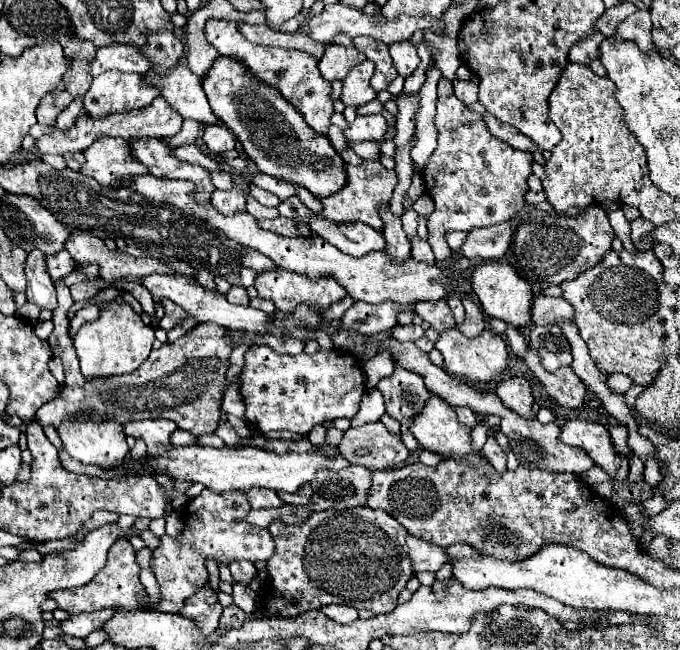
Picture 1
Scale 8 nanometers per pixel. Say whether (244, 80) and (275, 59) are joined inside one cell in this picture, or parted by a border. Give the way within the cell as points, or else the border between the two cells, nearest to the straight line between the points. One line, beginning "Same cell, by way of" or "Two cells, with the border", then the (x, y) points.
Two cells, with the border (218, 55), (239, 60), (239, 62), (242, 62), (249, 68), (253, 76), (262, 80), (265, 84), (277, 88), (287, 100)

